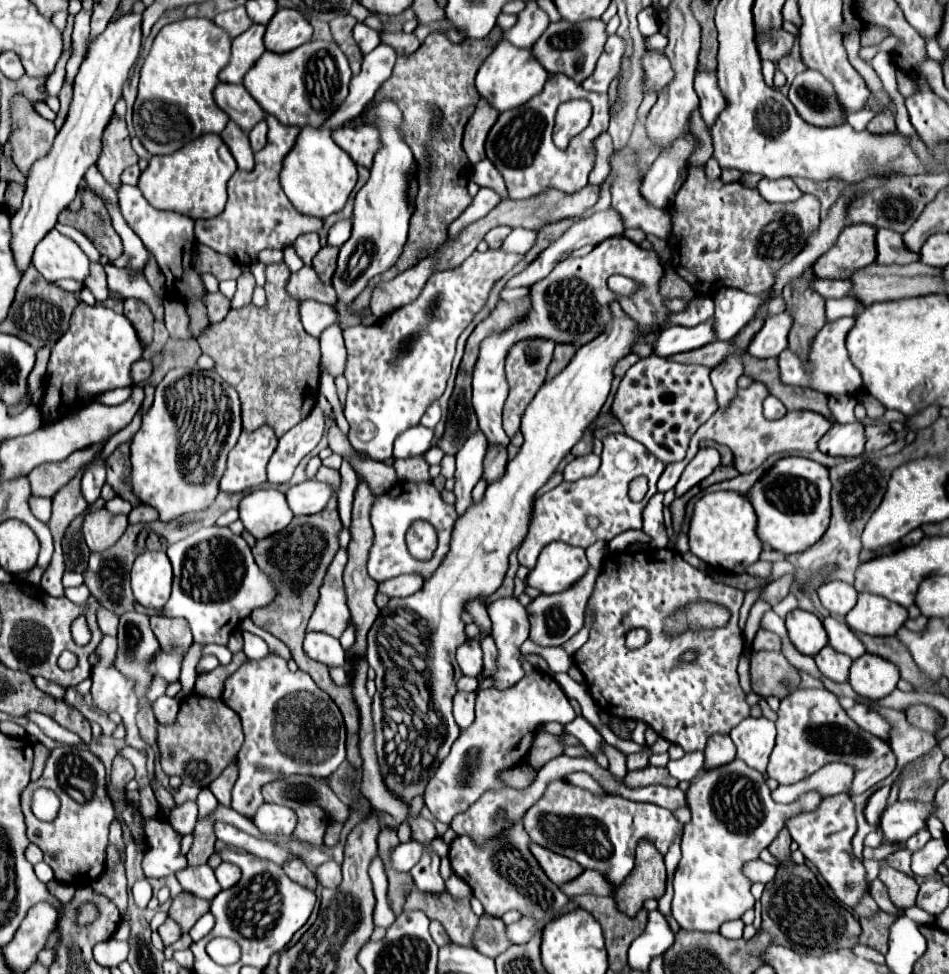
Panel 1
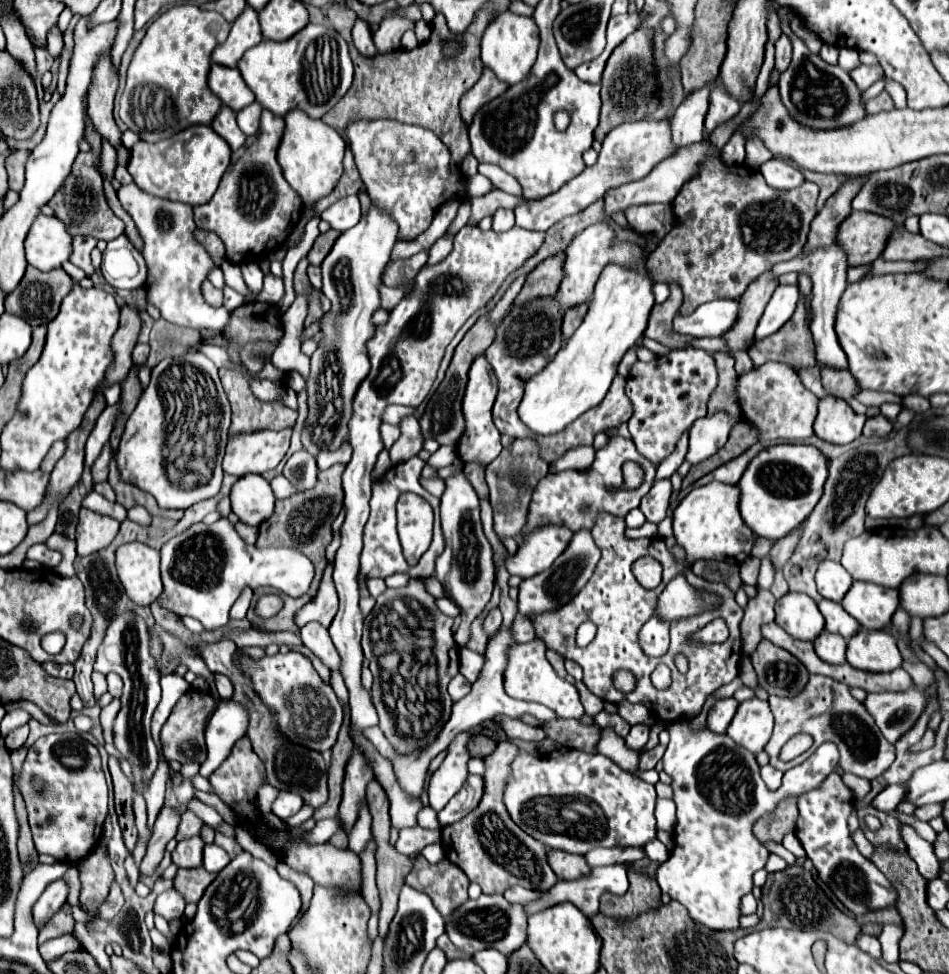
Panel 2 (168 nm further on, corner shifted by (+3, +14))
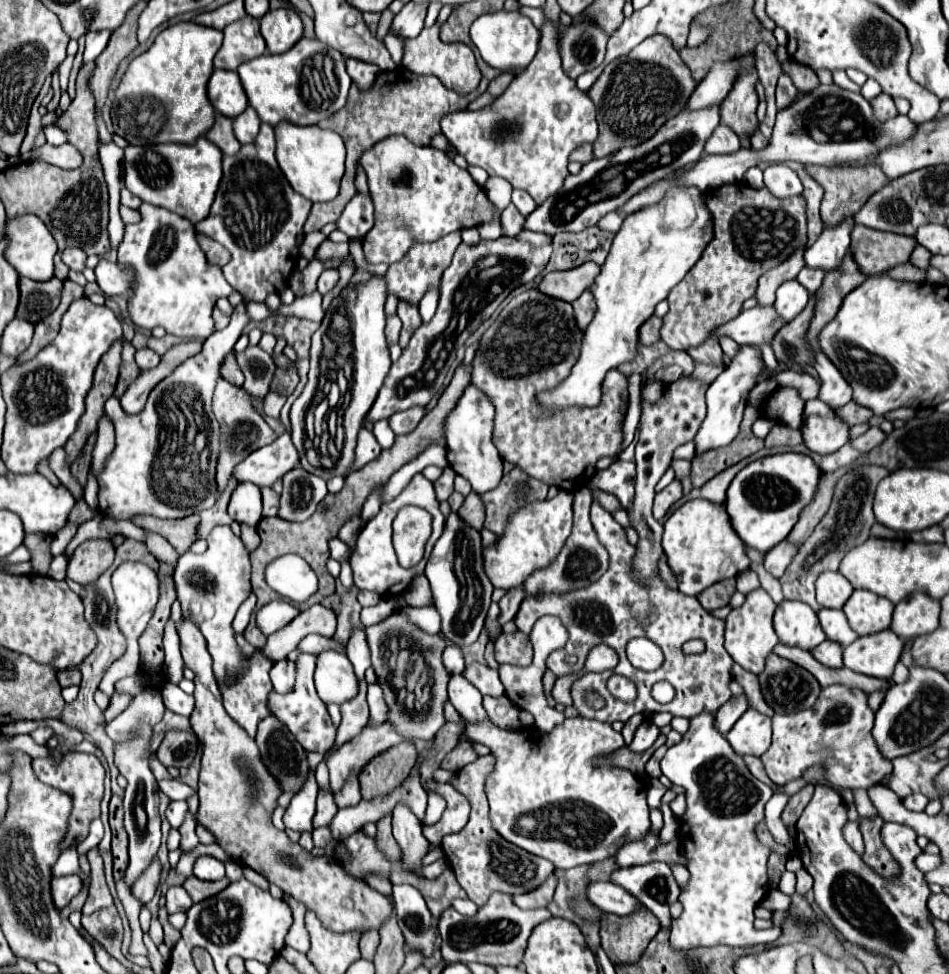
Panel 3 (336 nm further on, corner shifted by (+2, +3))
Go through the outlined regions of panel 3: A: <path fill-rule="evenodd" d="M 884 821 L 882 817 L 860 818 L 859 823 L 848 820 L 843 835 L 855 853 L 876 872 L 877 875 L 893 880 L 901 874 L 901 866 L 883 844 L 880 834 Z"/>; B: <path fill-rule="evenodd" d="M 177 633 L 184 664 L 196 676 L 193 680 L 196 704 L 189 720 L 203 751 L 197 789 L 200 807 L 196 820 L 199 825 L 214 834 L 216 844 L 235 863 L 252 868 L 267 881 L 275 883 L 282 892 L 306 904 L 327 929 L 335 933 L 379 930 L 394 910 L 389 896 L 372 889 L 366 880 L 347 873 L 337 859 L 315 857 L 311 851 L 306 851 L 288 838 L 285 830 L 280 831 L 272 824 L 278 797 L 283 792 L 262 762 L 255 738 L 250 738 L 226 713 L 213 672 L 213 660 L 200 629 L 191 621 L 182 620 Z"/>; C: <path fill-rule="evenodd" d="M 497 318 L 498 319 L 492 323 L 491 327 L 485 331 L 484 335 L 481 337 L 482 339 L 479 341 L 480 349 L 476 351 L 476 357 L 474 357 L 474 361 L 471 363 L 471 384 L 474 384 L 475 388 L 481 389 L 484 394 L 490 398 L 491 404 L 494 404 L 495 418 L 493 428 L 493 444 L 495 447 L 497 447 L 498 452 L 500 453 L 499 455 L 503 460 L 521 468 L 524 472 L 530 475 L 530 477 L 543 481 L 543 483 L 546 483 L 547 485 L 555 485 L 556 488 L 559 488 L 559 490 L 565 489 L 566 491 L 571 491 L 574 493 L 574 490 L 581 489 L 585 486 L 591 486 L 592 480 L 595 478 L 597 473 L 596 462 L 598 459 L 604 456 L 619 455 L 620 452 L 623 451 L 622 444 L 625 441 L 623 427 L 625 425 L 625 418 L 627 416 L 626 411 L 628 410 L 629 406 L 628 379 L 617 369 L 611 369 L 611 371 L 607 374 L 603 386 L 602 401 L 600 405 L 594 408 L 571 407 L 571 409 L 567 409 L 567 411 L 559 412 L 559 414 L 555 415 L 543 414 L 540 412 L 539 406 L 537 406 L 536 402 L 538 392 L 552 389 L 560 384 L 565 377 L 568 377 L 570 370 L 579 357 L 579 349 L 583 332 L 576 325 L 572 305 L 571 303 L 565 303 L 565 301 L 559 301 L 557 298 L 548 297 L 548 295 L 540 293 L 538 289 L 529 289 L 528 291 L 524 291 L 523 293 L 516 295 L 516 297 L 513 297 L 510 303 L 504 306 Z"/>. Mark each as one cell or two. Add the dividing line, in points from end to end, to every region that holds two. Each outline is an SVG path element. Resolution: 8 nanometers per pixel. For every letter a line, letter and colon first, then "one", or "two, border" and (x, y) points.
A: two, border (859, 823), (858, 827), (864, 845), (861, 855)
B: one
C: one

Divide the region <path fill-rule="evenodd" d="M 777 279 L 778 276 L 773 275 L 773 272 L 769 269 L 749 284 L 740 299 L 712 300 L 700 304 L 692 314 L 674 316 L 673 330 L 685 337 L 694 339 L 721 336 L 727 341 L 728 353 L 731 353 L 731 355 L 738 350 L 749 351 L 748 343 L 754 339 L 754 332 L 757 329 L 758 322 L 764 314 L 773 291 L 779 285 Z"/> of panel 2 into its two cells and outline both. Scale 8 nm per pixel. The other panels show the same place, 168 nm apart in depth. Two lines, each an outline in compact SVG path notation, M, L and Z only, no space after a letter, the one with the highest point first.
M769 269L763 272L756 280L749 284L749 287L741 295L740 311L737 321L734 323L732 330L724 334L723 338L728 343L728 353L749 351L748 343L754 339L754 332L764 310L769 303L769 299L773 295L773 291L779 285L777 275Z
M717 299L700 304L692 314L676 315L673 330L690 338L723 337L732 330L740 311L738 299Z

